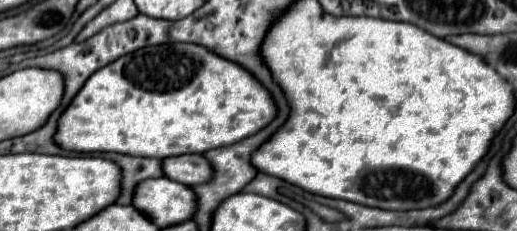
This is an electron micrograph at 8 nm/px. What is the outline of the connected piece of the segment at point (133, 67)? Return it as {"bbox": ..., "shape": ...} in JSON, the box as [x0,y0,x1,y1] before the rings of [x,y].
{"bbox":[55,44,277,158],"shape":[[[161,44],[125,54],[87,78],[85,86],[75,94],[71,104],[63,110],[55,144],[75,152],[119,152],[143,158],[181,156],[181,150],[195,150],[189,154],[203,154],[207,150],[239,142],[267,126],[277,114],[275,102],[259,82],[235,62],[227,62],[207,48],[197,44]]]}

